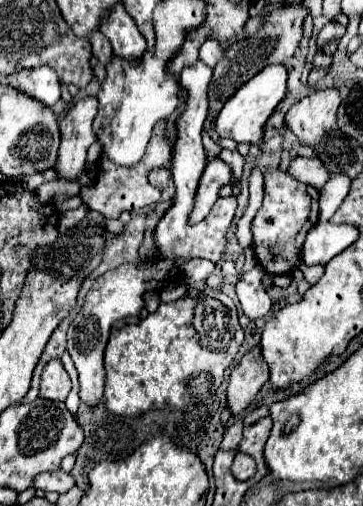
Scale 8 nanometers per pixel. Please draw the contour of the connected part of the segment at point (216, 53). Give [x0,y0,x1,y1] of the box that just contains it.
[201,39,225,67]

